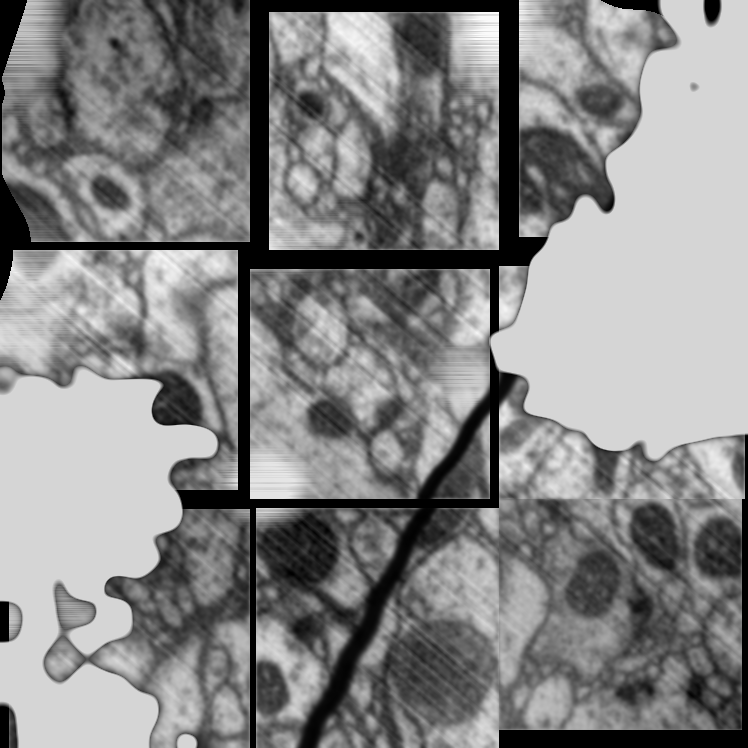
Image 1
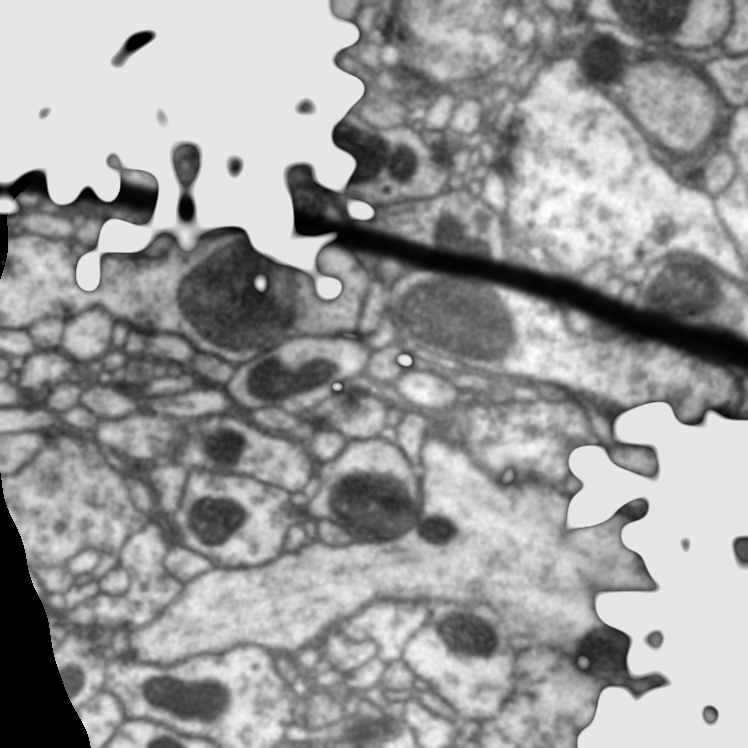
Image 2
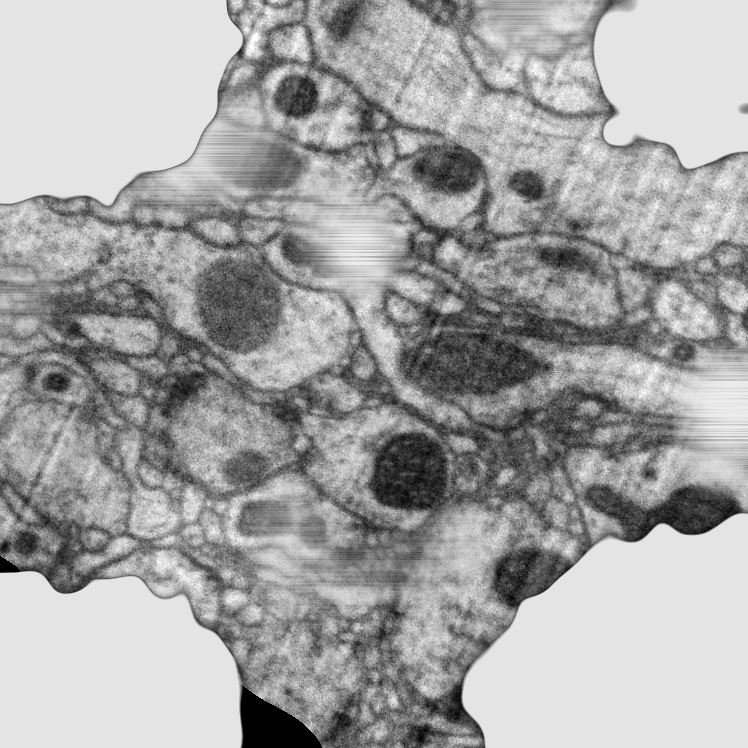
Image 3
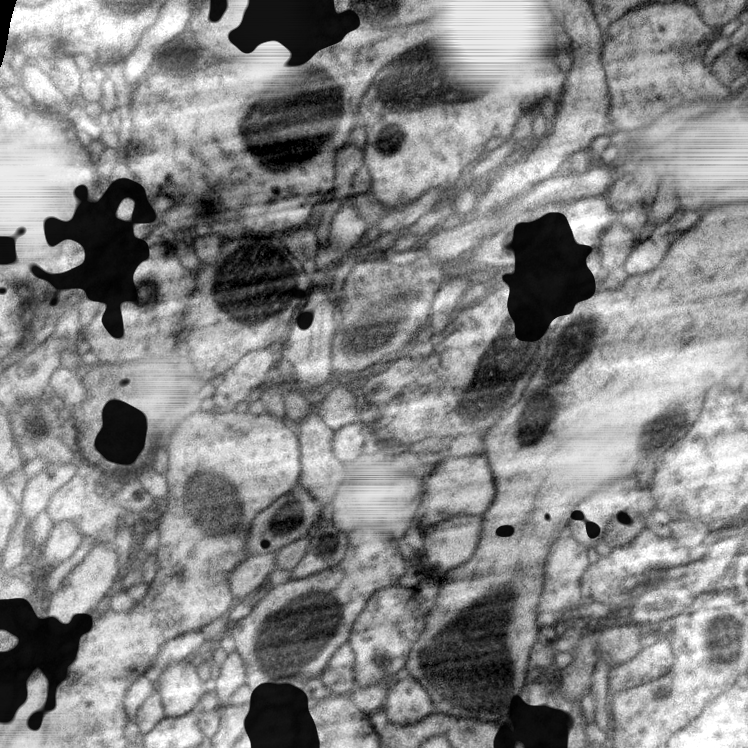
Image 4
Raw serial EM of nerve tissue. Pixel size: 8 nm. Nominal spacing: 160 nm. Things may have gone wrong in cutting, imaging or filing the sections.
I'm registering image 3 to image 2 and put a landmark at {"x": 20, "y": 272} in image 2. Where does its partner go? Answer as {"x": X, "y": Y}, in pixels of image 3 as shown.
{"x": 22, "y": 233}

